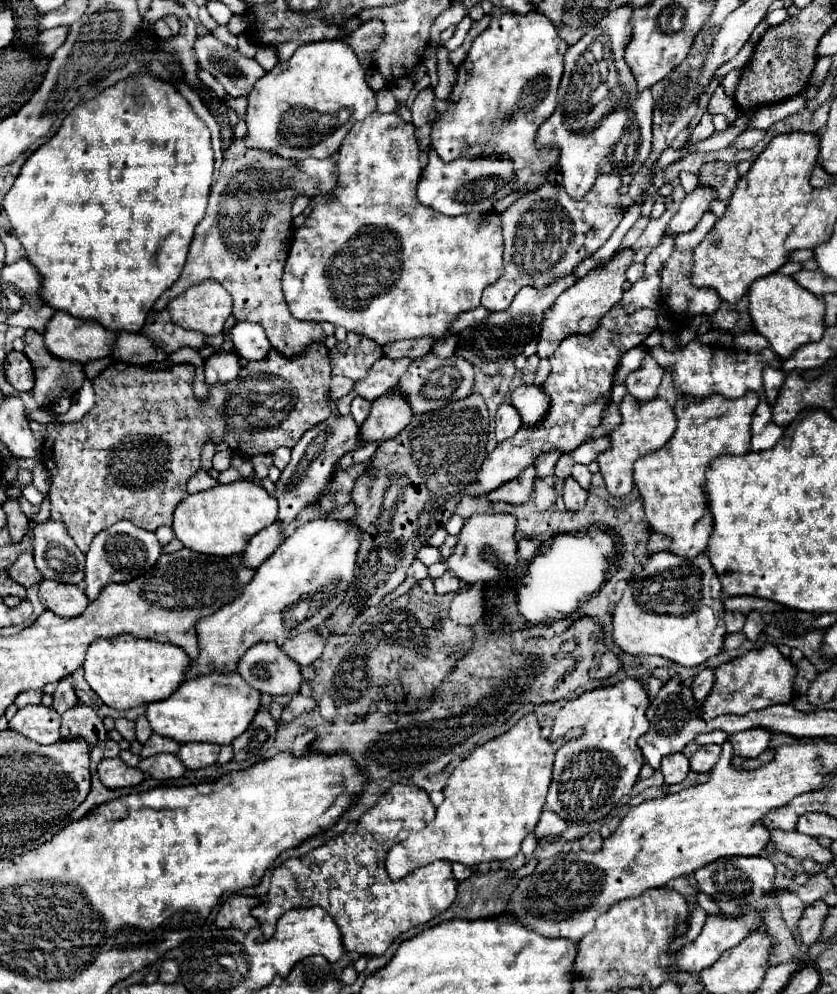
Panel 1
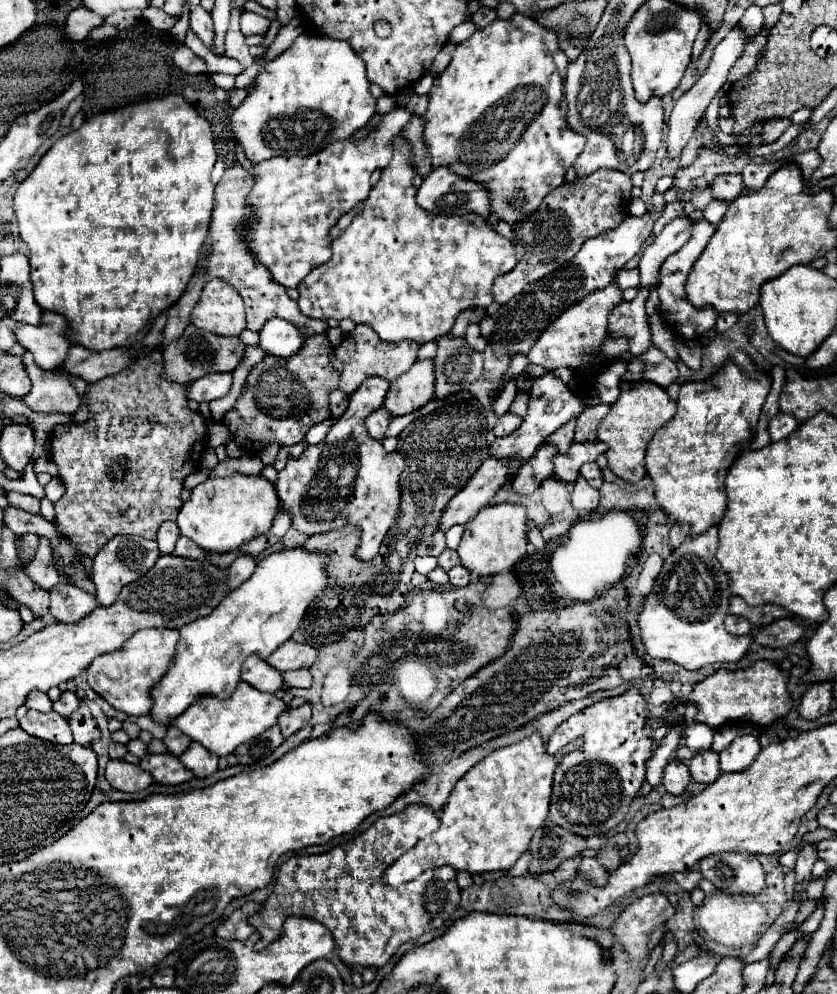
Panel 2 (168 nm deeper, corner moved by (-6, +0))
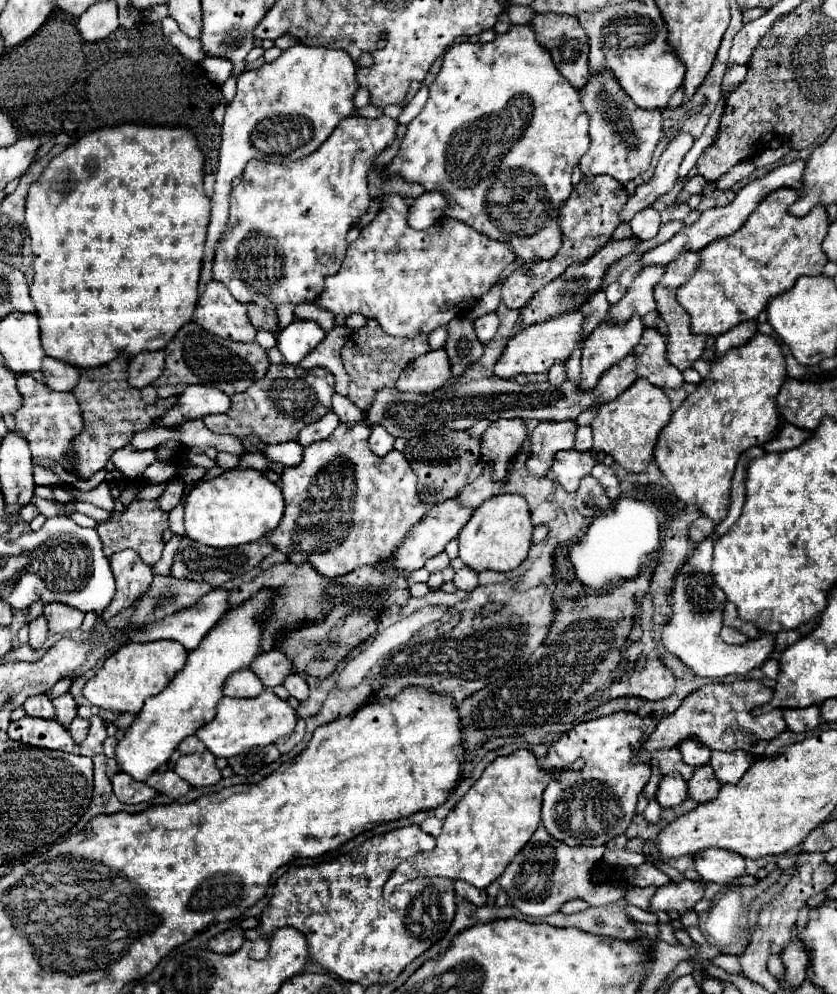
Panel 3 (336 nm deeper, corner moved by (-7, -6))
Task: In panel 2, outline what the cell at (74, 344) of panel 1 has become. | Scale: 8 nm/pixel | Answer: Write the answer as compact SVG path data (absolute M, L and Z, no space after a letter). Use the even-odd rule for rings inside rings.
M45 311L41 325L29 325L21 323L15 331L17 341L29 349L41 365L41 369L59 369L65 359L69 349L75 345L69 337L69 323L65 317L53 311Z

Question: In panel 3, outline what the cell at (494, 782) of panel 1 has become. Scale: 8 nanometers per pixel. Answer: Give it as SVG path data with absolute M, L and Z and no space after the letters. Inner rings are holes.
M518 749L512 755L492 761L482 777L470 787L460 803L444 819L442 833L436 839L436 847L430 853L408 859L404 867L396 869L384 885L384 897L390 897L396 885L410 879L410 869L416 869L416 877L448 877L462 879L478 889L486 889L502 875L506 863L524 847L530 835L540 825L542 793L550 781L550 775L538 767L538 759Z

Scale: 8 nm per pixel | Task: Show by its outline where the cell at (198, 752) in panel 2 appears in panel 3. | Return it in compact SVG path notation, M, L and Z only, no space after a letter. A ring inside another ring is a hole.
M210 751L204 753L192 753L192 755L182 755L174 771L188 781L192 787L210 787L220 781L220 771L214 763L214 755Z

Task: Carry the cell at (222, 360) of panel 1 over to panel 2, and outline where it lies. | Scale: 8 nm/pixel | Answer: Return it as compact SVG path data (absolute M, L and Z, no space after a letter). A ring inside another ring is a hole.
M223 371L223 373L209 373L197 381L193 381L191 391L189 391L189 399L201 403L201 401L213 401L213 399L221 399L229 393L233 383L233 373L231 371Z

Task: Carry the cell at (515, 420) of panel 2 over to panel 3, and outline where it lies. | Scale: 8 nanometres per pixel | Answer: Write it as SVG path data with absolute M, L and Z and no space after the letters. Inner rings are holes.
M498 419L488 425L480 437L480 461L492 463L494 481L504 481L510 463L514 463L526 441L528 429L522 419Z

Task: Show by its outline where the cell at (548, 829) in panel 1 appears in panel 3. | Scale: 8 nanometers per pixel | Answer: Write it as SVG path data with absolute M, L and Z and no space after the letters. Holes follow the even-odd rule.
M540 825L522 851L508 863L500 881L510 903L530 917L546 917L556 913L570 899L584 899L588 905L606 905L624 897L624 885L594 887L590 881L590 867L602 859L606 847L566 847L558 843Z

